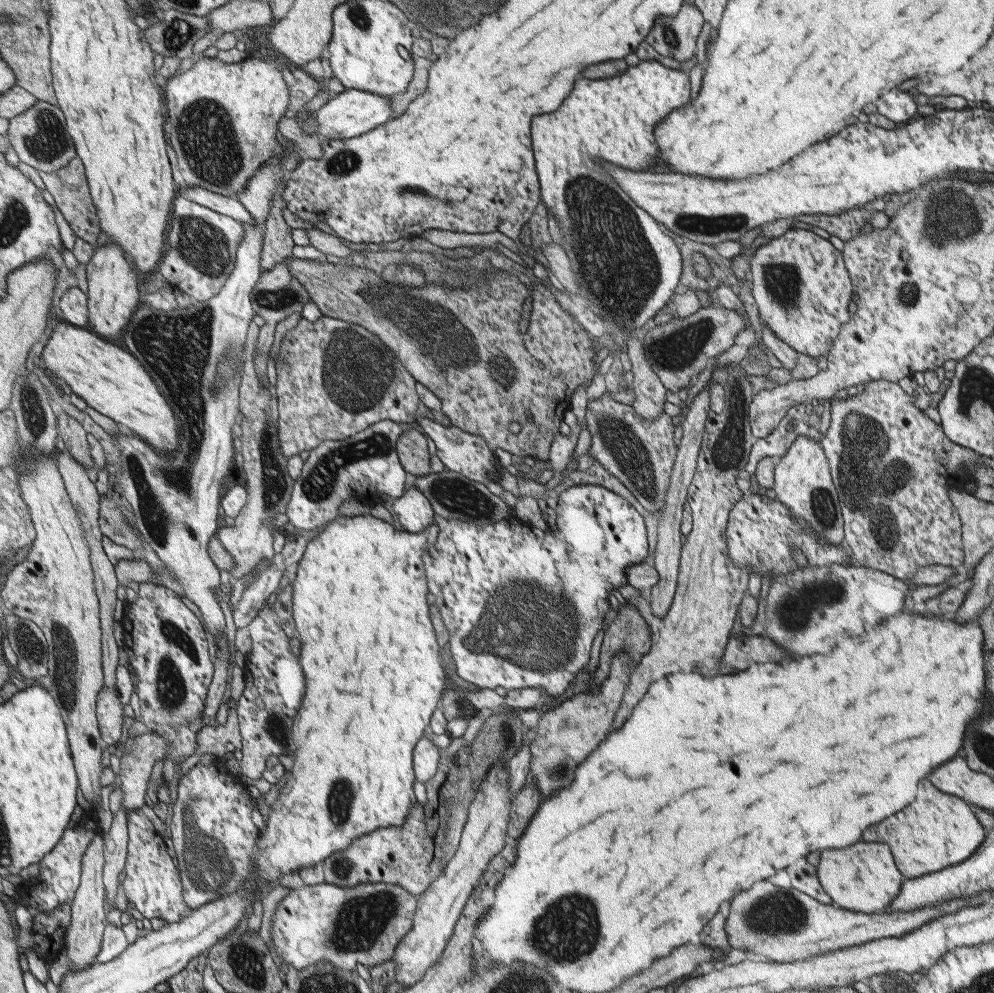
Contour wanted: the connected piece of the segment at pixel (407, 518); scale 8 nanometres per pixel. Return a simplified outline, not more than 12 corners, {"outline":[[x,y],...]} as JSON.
{"outline":[[410,488],[394,499],[392,515],[417,534],[434,522],[423,492]]}

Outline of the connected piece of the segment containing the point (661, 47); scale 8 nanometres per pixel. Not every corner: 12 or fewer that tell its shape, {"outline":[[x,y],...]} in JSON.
{"outline":[[684,2],[679,15],[660,16],[648,44],[683,63],[695,56],[704,23]]}

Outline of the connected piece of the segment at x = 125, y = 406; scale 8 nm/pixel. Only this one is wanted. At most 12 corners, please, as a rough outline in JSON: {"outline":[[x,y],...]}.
{"outline":[[67,321],[39,361],[158,450],[178,416],[134,354]]}

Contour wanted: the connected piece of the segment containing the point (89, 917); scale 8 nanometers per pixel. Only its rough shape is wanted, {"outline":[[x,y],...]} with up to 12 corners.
{"outline":[[100,832],[83,858],[72,902],[69,966],[97,962],[110,924],[106,839]]}

